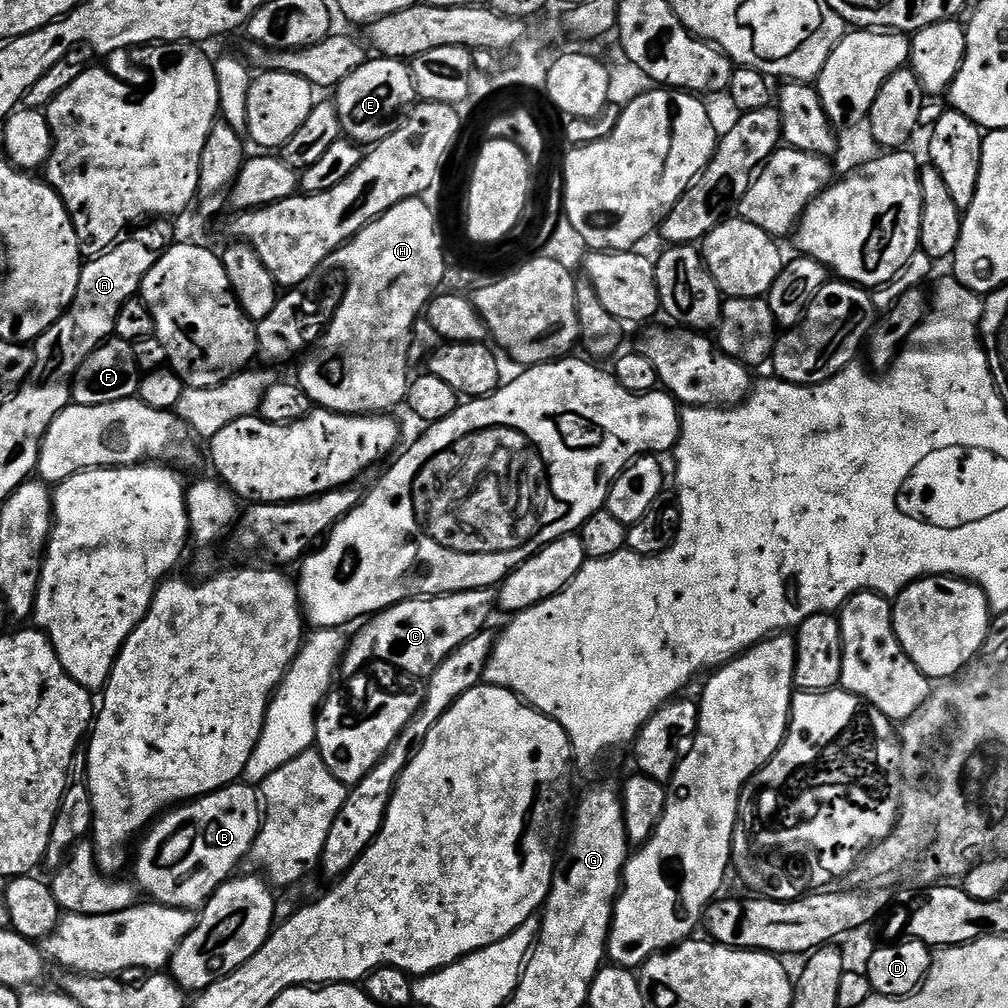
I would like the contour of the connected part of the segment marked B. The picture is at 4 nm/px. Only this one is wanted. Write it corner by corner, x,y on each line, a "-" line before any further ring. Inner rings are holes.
233,782
225,788
217,788
209,796
193,798
161,815
143,833
139,841
140,853
135,853
135,883
145,897
171,908
203,909
210,897
237,871
243,856
251,853
262,823
262,796
247,782

